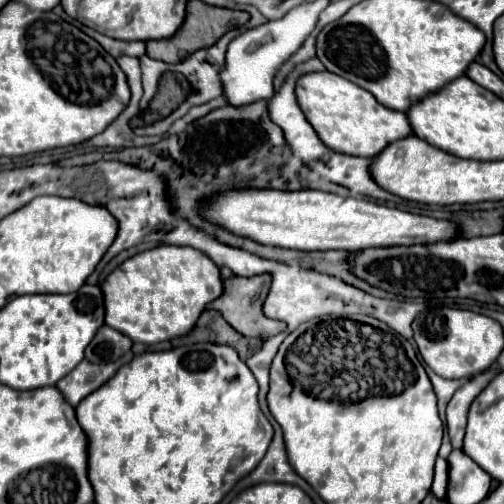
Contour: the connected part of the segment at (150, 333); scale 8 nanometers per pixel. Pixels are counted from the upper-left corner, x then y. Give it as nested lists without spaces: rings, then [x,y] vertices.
[[[156,246],[140,252],[120,264],[102,284],[106,324],[126,334],[134,342],[156,344],[188,334],[206,304],[216,300],[224,290],[220,268],[196,248]]]

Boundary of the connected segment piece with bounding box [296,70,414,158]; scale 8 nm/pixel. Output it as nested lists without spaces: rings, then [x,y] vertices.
[[[326,70],[304,74],[296,84],[296,98],[304,116],[318,132],[320,140],[328,148],[342,154],[374,158],[388,144],[414,134],[404,112],[396,112],[382,106],[368,90],[362,90],[350,80],[342,80],[342,76],[336,76]]]

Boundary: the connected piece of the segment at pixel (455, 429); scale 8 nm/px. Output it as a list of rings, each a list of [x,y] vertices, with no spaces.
[[[490,368],[486,372],[480,372],[454,392],[454,396],[452,396],[452,400],[448,402],[448,408],[446,408],[446,430],[448,430],[448,436],[450,436],[452,448],[462,448],[468,408],[470,408],[472,400],[488,386],[488,382],[498,372],[500,370],[494,370],[494,368]]]

